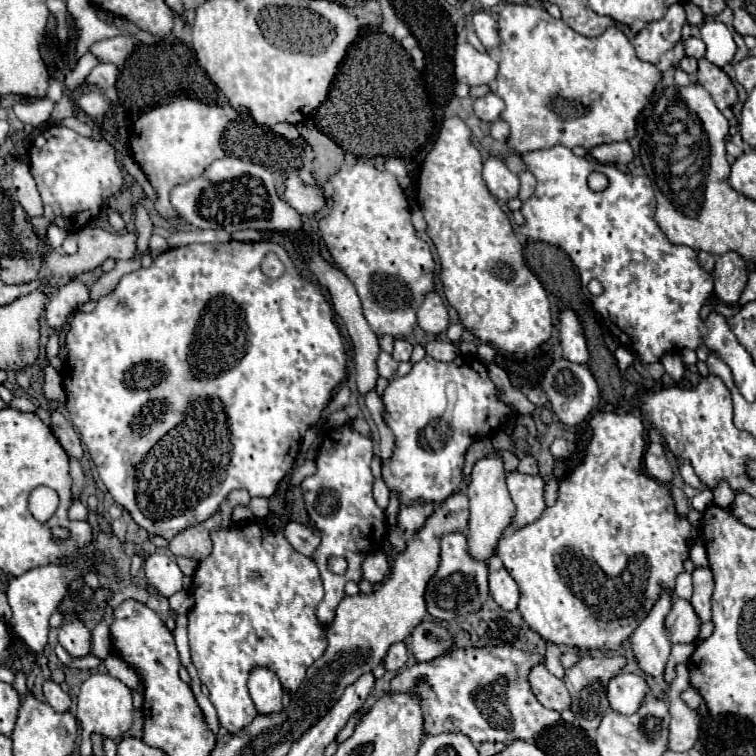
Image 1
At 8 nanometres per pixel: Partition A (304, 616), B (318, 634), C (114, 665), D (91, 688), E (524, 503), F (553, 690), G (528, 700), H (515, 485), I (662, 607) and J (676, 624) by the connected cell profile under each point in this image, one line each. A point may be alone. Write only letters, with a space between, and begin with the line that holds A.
A B
C
D
E H
F
G
I
J

